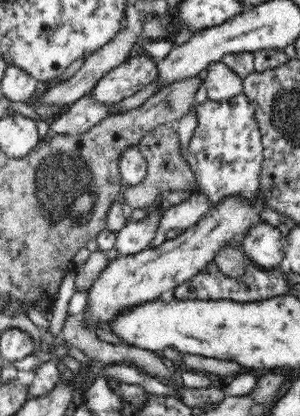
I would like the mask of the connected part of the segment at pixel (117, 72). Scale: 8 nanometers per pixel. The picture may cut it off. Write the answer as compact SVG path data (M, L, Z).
M145 55L129 58L106 72L89 95L101 104L118 103L156 80L157 75L156 61L152 58Z

